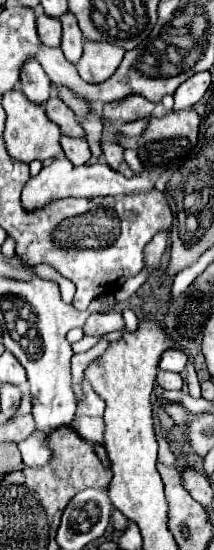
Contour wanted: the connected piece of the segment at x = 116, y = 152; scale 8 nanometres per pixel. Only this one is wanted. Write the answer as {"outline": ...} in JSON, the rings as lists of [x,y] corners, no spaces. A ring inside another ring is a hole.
{"outline":[[[106,140],[102,142],[102,150],[104,150],[104,160],[108,162],[108,166],[124,176],[134,176],[134,172],[130,170],[130,166],[124,162],[124,146],[112,142],[112,140]]]}

